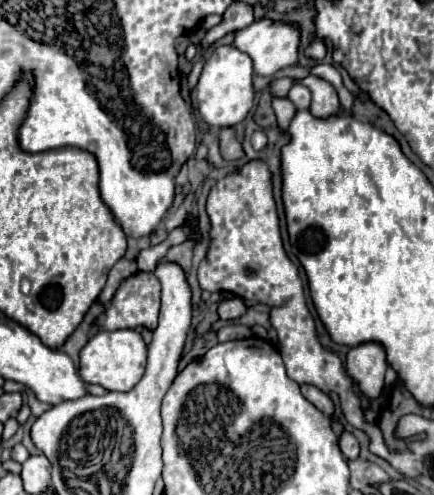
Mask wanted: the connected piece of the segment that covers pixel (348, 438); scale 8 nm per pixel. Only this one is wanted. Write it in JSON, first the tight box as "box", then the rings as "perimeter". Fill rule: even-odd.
{"box":[339,432,359,460],"perimeter":[[[343,432],[339,440],[339,448],[347,460],[355,460],[359,456],[359,442],[351,432]]]}

